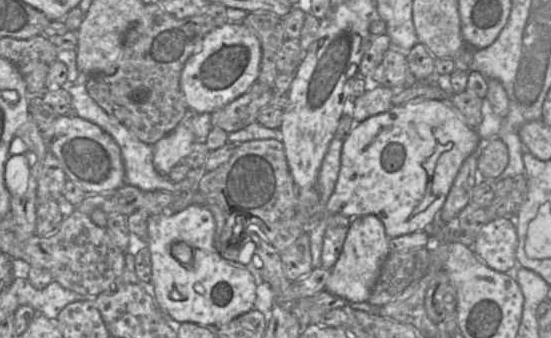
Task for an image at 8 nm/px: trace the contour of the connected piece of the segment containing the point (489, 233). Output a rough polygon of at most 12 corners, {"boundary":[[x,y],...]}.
{"boundary":[[509,218],[490,220],[472,250],[489,268],[516,263],[517,229]]}

